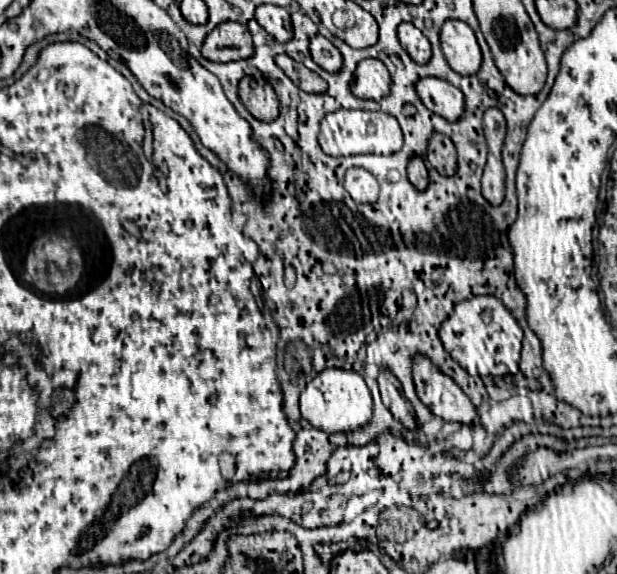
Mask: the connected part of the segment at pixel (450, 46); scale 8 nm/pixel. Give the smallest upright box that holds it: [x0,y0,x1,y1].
[440,20,482,76]

